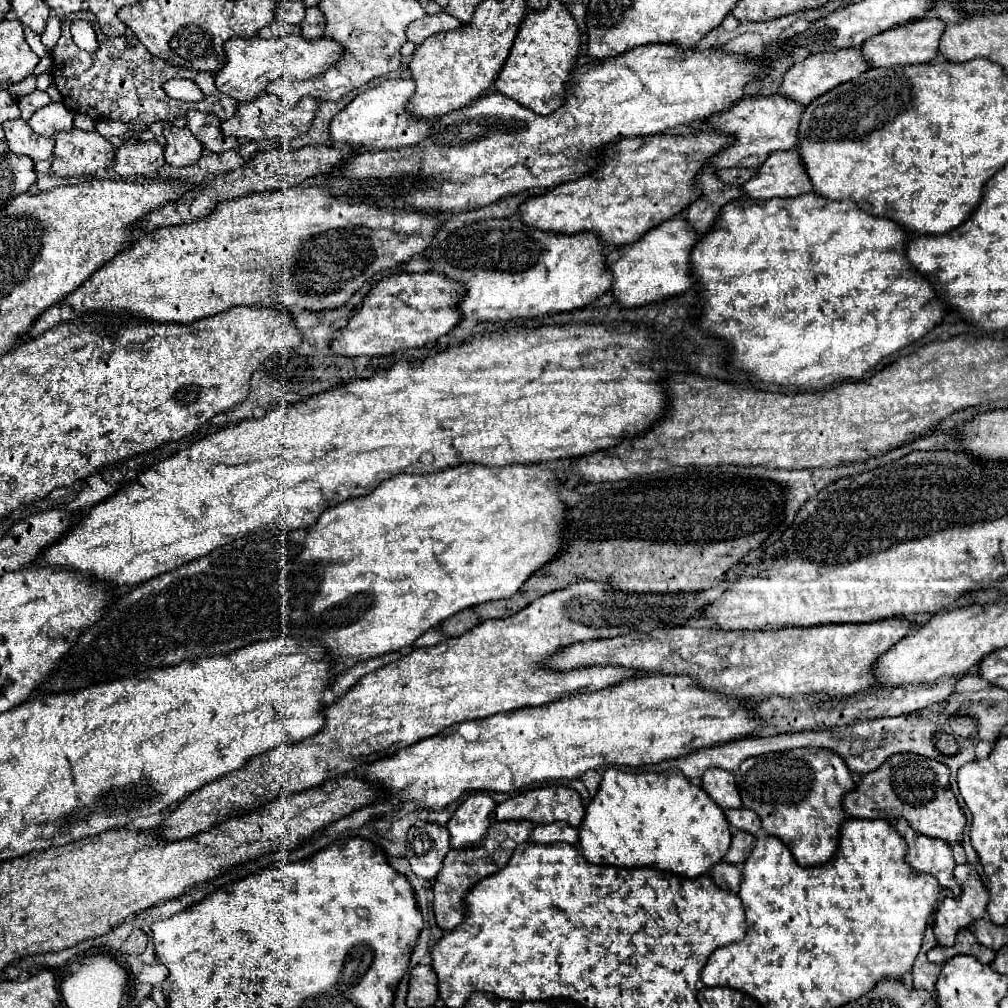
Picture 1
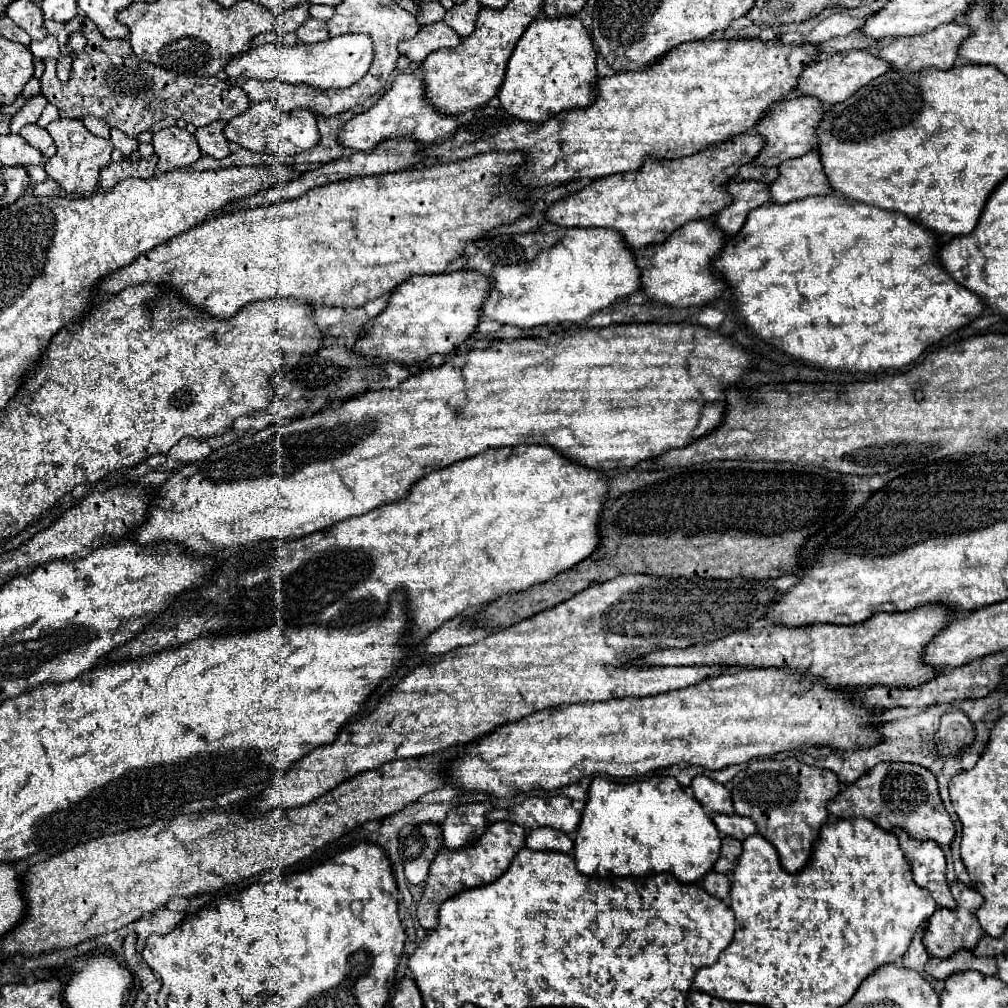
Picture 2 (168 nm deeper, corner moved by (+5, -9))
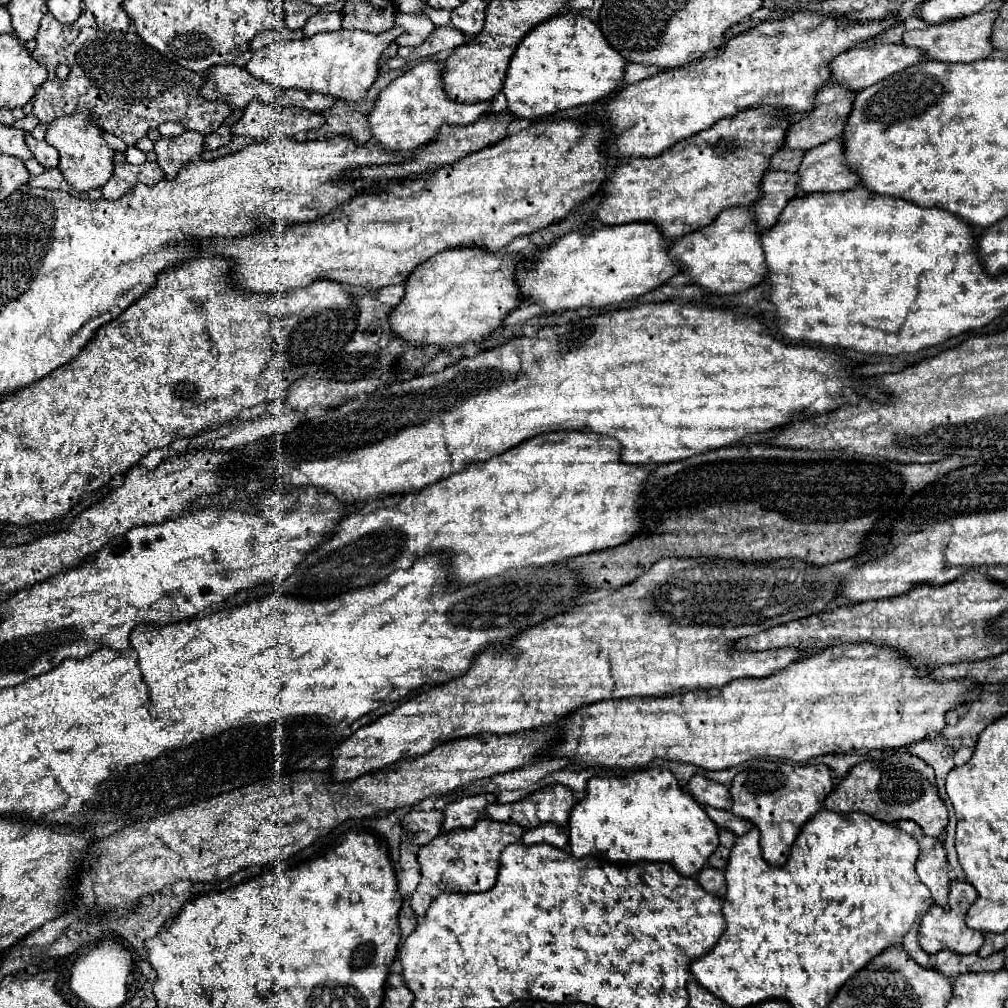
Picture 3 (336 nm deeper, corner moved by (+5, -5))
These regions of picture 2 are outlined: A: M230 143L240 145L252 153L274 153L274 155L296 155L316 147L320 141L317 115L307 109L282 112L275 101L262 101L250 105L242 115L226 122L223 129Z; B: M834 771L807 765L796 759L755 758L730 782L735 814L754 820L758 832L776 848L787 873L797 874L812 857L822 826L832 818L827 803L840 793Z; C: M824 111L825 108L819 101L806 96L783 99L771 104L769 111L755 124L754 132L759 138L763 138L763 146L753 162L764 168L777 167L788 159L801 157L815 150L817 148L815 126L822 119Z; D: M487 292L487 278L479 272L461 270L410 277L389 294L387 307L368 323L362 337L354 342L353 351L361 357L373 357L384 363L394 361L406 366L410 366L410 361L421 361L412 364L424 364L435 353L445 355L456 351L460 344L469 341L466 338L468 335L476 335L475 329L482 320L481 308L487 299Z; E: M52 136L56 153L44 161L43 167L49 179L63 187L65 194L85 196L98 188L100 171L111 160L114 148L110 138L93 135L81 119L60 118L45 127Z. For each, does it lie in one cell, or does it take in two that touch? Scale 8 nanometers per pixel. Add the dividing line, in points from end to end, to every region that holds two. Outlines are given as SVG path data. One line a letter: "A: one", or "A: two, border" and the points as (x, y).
A: one
B: one
C: one
D: one
E: one

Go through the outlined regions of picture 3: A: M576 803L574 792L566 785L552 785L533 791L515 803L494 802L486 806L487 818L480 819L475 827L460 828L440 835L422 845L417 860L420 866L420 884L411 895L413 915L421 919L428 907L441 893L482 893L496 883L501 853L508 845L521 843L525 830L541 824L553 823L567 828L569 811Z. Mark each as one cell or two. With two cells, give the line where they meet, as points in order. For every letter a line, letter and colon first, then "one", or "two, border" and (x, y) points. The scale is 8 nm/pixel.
A: two, border (487, 818), (489, 817), (500, 822), (515, 823), (525, 829)

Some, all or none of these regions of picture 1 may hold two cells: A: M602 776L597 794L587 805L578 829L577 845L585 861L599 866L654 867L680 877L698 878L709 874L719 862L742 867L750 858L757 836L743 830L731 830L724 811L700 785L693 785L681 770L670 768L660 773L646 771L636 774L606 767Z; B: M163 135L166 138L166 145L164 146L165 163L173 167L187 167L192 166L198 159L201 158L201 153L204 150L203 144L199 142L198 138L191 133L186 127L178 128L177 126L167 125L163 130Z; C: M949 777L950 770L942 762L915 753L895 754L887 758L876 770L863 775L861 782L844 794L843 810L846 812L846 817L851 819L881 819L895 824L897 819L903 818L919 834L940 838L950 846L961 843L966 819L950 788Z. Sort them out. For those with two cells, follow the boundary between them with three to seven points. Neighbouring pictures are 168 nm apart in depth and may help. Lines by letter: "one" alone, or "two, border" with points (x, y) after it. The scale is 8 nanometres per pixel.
A: two, border (732, 830), (729, 847), (722, 857), (723, 860)
B: one
C: one

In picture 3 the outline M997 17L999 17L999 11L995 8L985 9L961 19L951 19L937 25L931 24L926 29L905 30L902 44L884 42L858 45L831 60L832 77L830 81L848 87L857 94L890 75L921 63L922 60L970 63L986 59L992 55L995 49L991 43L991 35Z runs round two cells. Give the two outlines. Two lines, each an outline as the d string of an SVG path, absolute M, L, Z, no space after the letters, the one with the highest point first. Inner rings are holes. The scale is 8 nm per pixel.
M990 8L961 19L943 21L943 23L937 25L931 24L926 29L905 30L902 44L926 51L925 60L945 63L970 63L983 60L990 57L995 49L991 43L991 35L997 17L999 17L999 11L995 8Z
M886 42L861 44L849 49L849 51L844 51L844 53L837 55L834 60L831 60L832 77L830 81L848 87L848 89L855 91L857 94L866 89L866 87L888 78L890 75L921 63L926 56L927 52L923 49L904 44L888 44Z

